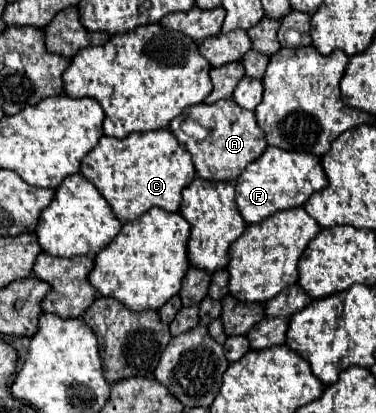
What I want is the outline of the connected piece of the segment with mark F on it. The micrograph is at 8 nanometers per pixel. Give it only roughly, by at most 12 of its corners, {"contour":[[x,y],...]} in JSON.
{"contour":[[268,147],[240,173],[236,207],[260,223],[326,187],[320,159]]}

